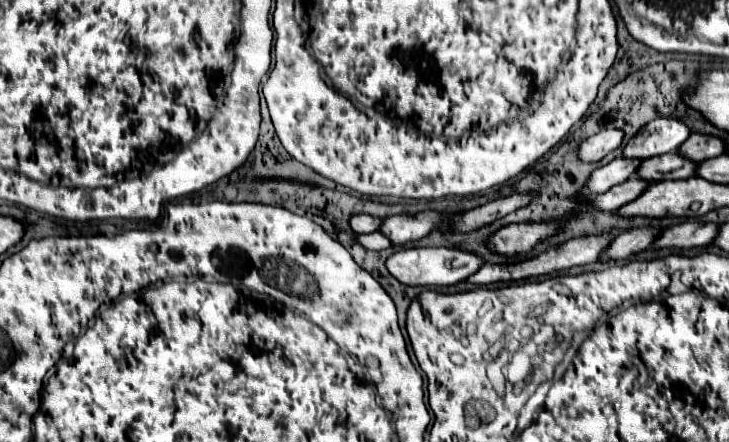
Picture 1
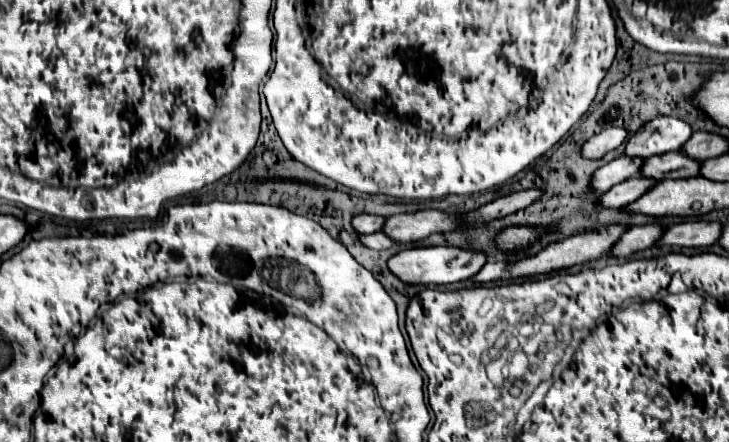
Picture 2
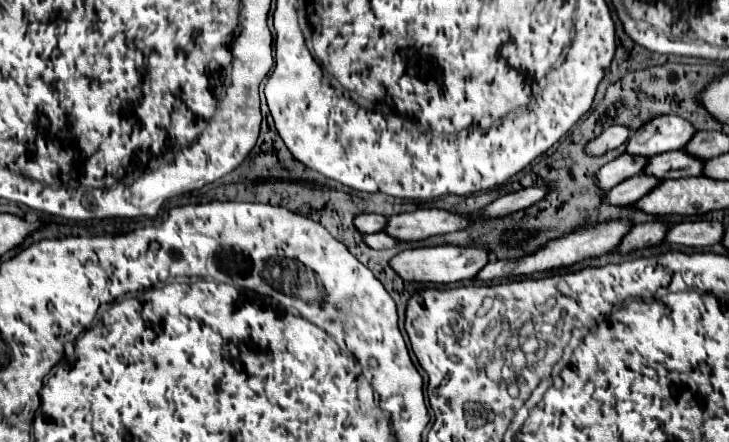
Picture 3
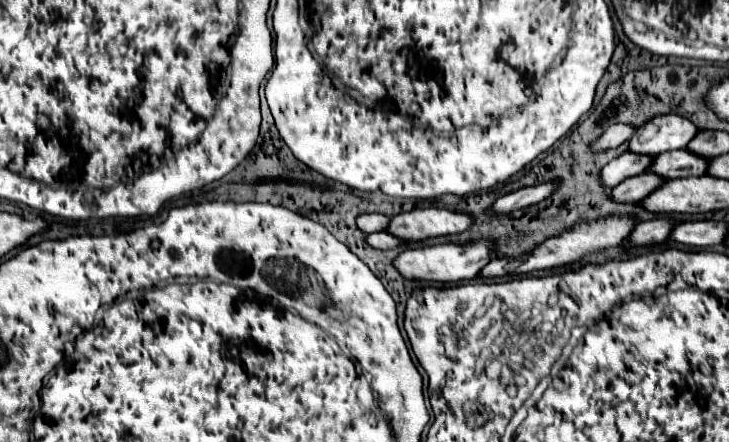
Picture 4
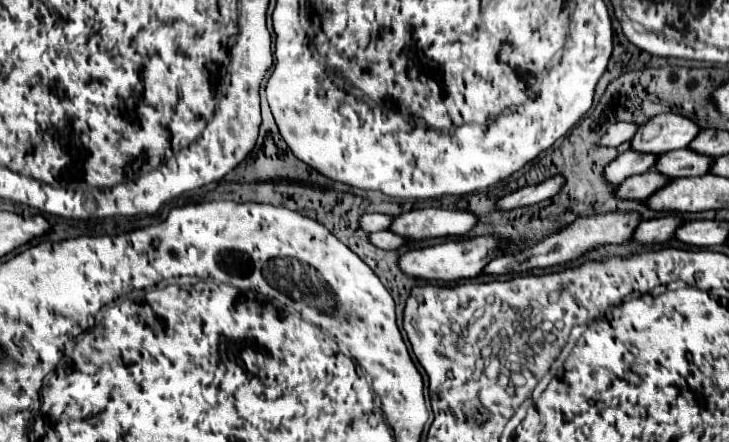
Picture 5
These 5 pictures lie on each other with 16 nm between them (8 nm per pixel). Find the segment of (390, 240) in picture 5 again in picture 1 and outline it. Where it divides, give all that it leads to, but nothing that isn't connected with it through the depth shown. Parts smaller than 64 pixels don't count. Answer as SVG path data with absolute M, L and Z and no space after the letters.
M370 232L370 234L356 234L356 242L368 250L386 250L392 244L388 244L388 238L380 236L380 232Z

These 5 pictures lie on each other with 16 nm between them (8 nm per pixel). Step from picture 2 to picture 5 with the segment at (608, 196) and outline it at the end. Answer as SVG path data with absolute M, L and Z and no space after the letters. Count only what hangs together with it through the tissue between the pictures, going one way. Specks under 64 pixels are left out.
M644 172L630 176L622 184L614 188L614 196L618 200L646 200L656 188L662 188L668 182L666 176L656 176L656 172Z

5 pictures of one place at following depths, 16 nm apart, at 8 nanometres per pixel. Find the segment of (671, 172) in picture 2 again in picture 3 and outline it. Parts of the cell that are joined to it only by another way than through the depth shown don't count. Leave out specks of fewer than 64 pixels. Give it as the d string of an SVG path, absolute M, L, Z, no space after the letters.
M676 150L652 156L644 166L642 174L654 176L658 180L690 178L690 176L700 176L700 164L702 160L692 160L692 156L684 156L684 150Z

